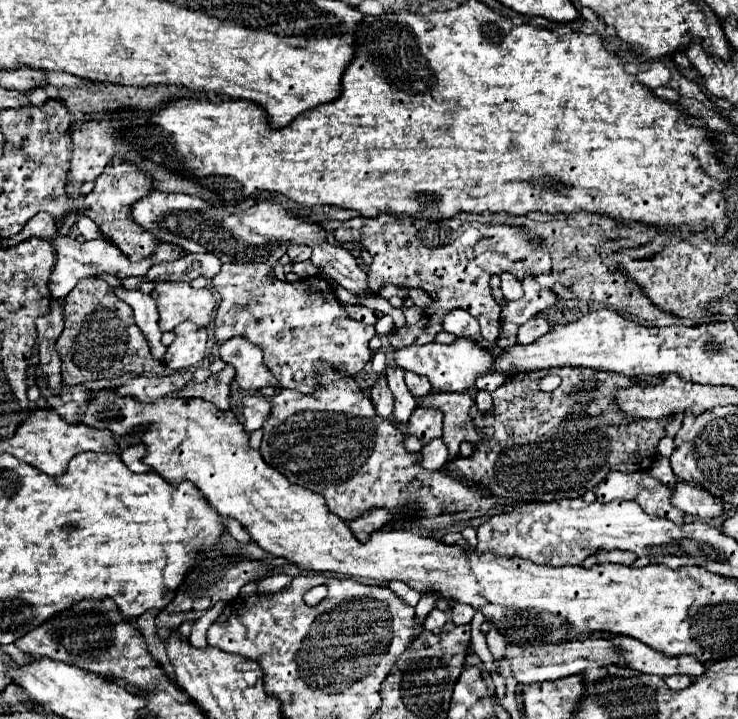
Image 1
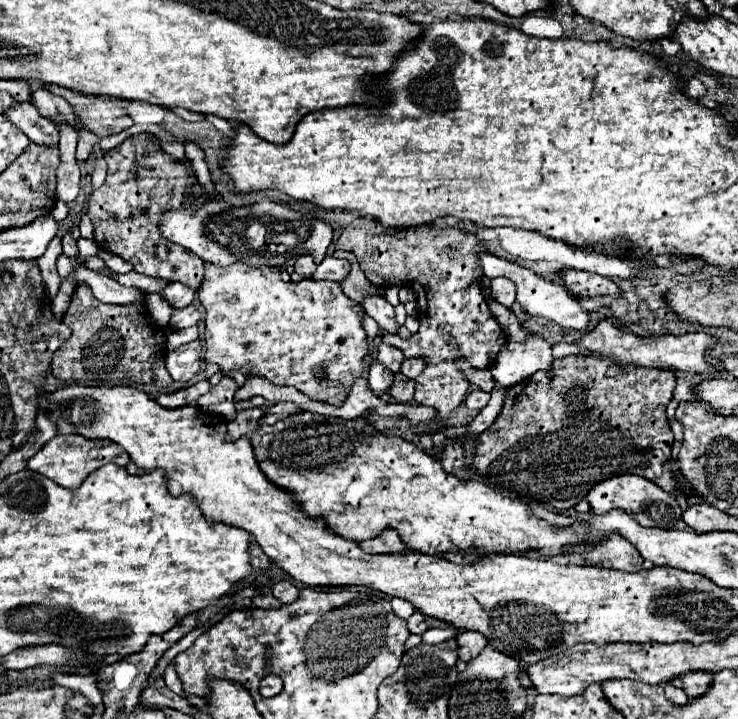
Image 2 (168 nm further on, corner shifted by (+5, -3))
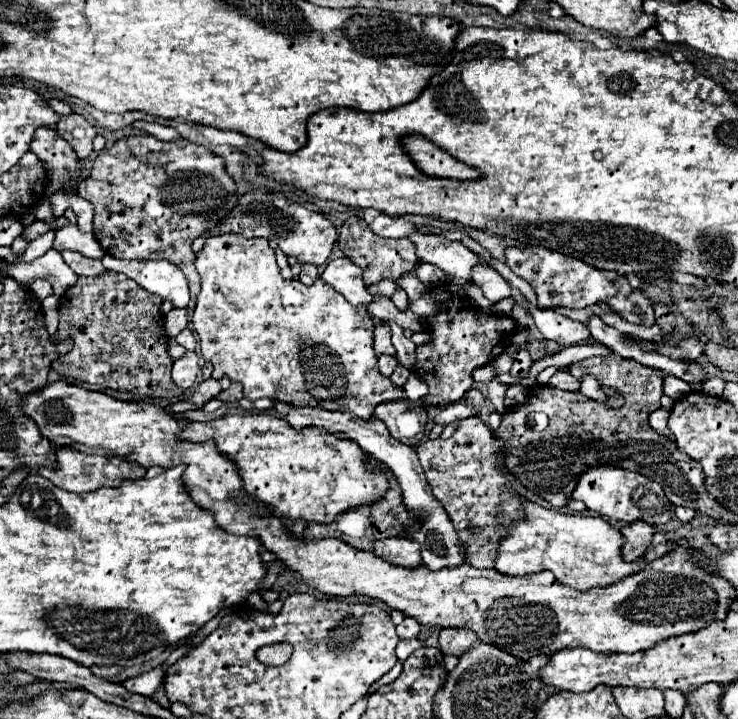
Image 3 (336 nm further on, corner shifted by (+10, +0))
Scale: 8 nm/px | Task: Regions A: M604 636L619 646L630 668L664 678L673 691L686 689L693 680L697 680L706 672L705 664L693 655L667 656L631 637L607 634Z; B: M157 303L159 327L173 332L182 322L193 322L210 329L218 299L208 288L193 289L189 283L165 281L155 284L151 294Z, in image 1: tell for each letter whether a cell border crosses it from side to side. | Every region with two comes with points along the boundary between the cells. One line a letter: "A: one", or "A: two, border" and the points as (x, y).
A: two, border (664, 678), (669, 674), (685, 674), (693, 679)
B: one

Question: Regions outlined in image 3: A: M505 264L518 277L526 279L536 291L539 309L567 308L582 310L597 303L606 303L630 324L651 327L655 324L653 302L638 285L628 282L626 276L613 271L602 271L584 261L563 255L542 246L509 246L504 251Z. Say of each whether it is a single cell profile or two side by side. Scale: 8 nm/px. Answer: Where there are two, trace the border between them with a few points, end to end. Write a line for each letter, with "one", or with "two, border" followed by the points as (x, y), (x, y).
A: one

